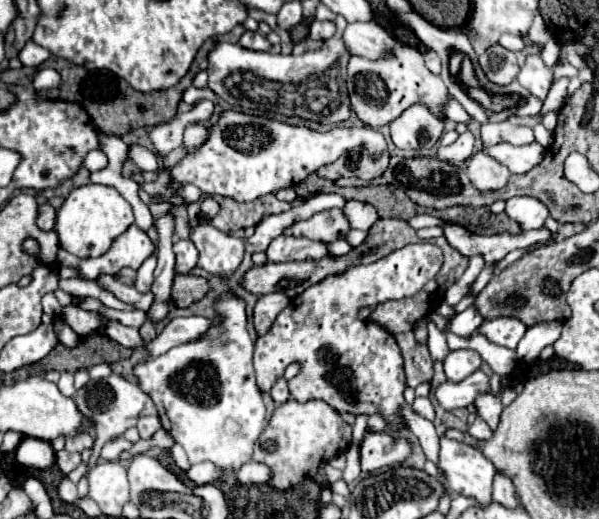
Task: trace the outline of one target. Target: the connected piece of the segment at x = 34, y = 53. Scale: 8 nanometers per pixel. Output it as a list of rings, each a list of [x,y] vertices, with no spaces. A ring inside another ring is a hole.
[[[27,41],[27,43],[25,43],[25,47],[23,47],[23,49],[21,49],[21,53],[19,53],[19,59],[21,59],[21,63],[23,63],[23,65],[37,67],[37,65],[41,65],[49,55],[51,55],[51,53],[49,53],[47,49],[39,47],[39,45],[37,45],[37,43],[33,43],[33,41]]]

